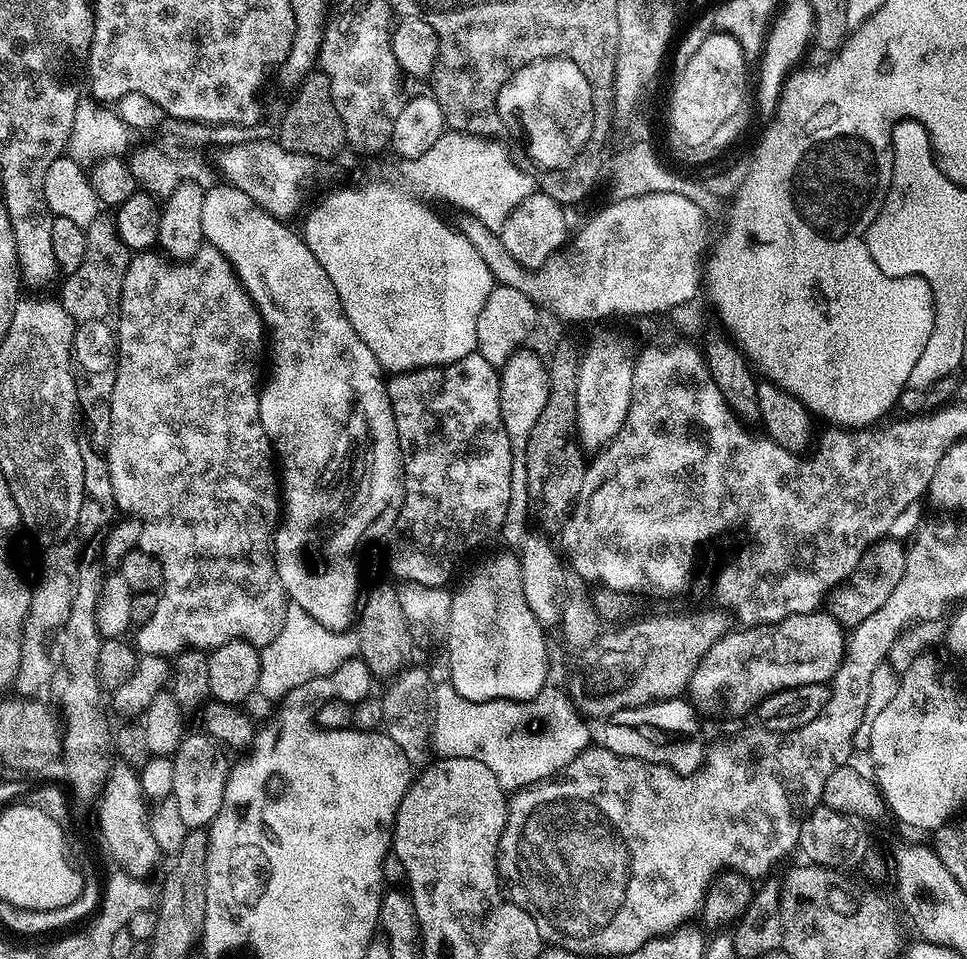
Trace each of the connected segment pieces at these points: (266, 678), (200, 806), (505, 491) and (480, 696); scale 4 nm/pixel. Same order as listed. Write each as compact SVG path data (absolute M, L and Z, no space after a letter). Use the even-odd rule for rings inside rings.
M289 603L286 618L282 622L282 630L278 630L278 638L274 638L274 642L259 649L259 653L260 665L255 691L266 694L266 698L273 702L279 702L290 690L310 682L310 678L322 678L338 670L342 662L357 659L360 655L360 643L355 631L326 630L326 626L310 618L310 614L302 610L302 606Z
M185 735L184 740L172 753L174 766L174 786L170 798L178 806L178 818L182 818L185 829L207 829L222 808L222 798L226 788L226 778L230 760L220 753L221 745L212 736Z
M479 351L466 354L466 358L458 358L458 362L446 364L439 368L415 368L412 372L397 372L387 381L390 406L394 410L394 422L398 430L400 443L400 459L404 466L404 501L400 507L398 518L390 533L392 545L388 548L388 568L397 576L397 581L410 584L447 585L456 563L467 552L484 544L492 535L499 533L504 526L506 506L510 506L510 474L512 473L512 447L506 434L506 426L502 422L500 409L500 374L497 365L487 355Z
M504 550L497 556L488 556L468 577L457 592L451 593L450 622L446 637L448 648L448 672L450 683L462 698L470 702L482 702L489 698L530 700L545 688L548 680L548 644L544 641L546 630L541 627L534 610L526 606L526 594L522 594L522 570L515 551Z

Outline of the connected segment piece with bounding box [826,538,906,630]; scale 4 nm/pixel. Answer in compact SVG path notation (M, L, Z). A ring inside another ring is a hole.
M885 538L871 544L862 554L855 570L837 588L828 593L826 597L828 615L834 617L837 623L848 630L856 628L858 622L863 622L865 618L870 618L874 610L879 610L886 603L886 598L890 598L894 586L898 586L898 582L902 579L902 574L906 570L905 551L905 545L899 540Z

